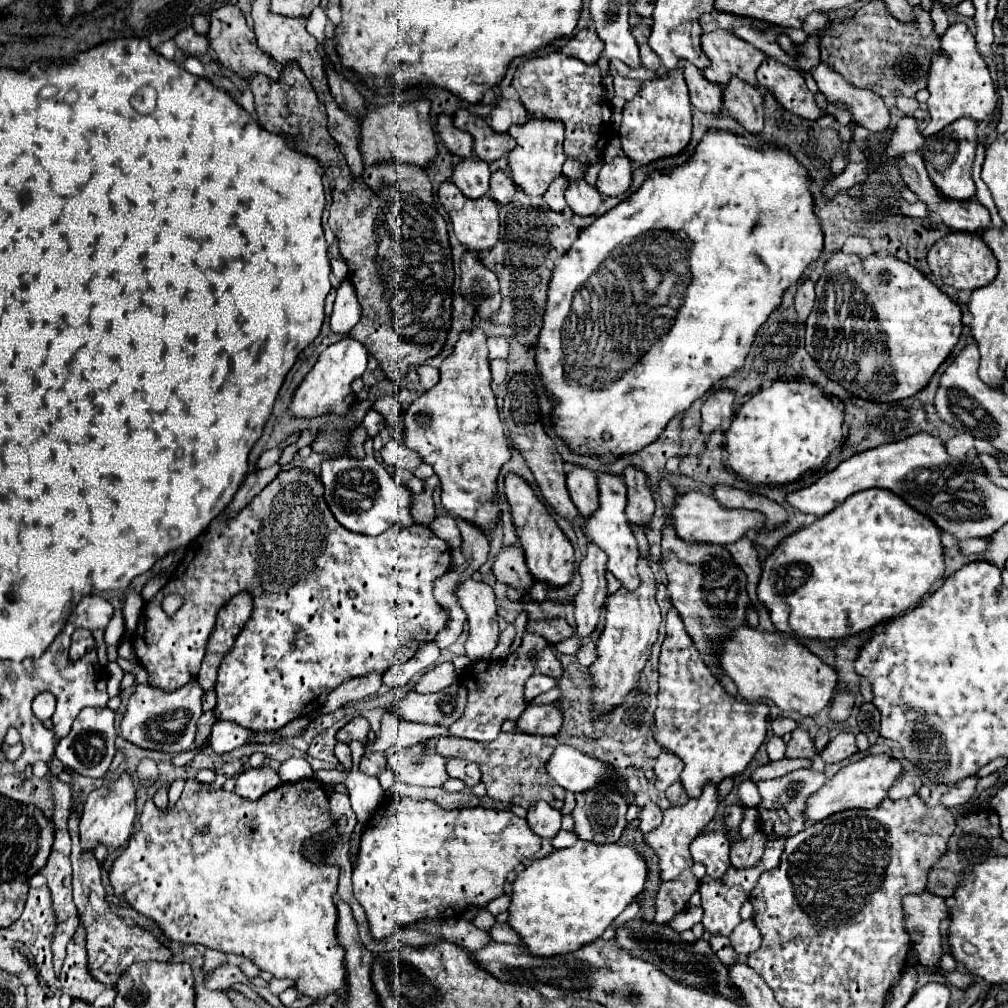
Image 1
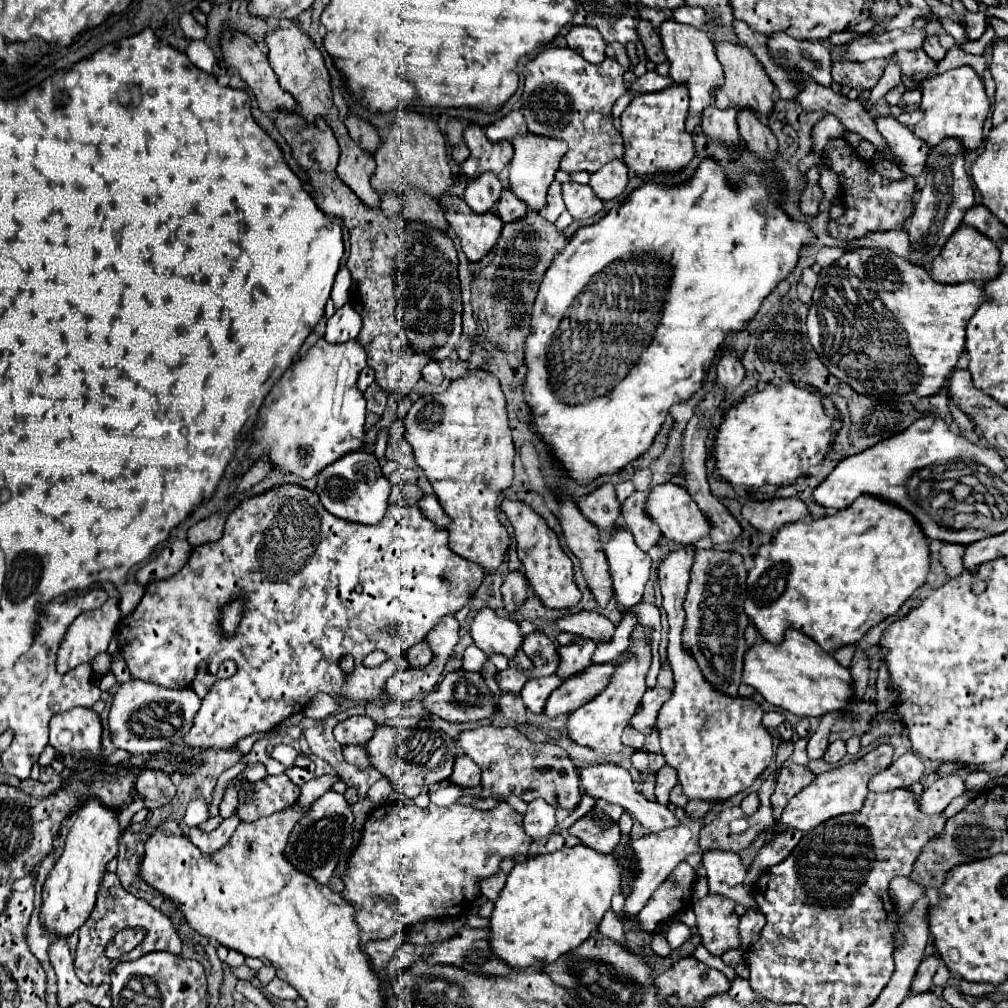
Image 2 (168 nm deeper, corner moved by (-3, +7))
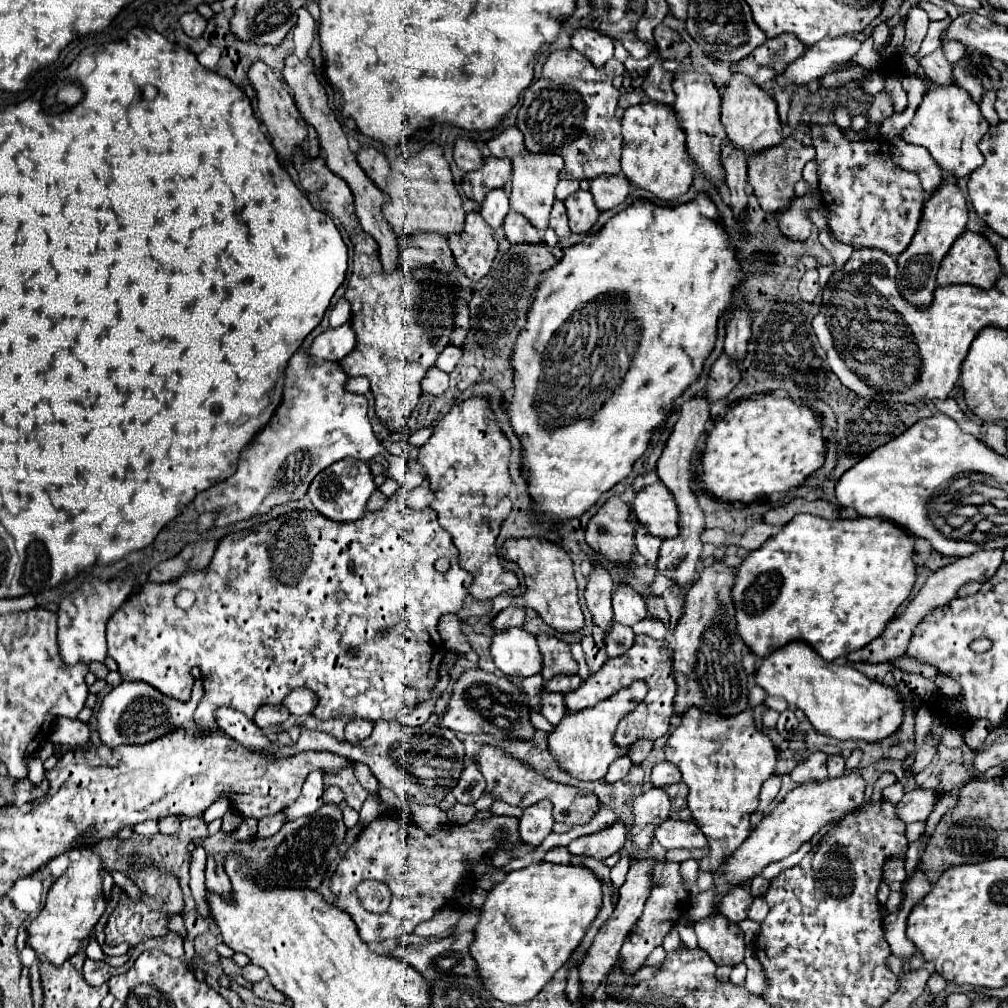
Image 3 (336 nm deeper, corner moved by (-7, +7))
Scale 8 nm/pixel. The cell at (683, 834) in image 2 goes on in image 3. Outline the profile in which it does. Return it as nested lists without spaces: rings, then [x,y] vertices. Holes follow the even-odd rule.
[[[635,860],[635,862],[631,862],[631,868],[627,872],[627,880],[625,880],[625,884],[619,890],[621,892],[619,904],[615,906],[615,910],[609,916],[609,920],[599,928],[593,944],[587,948],[587,952],[583,956],[583,962],[579,966],[581,996],[593,998],[595,990],[601,986],[601,982],[605,980],[605,976],[613,970],[613,966],[617,966],[617,962],[619,962],[619,948],[621,948],[625,936],[631,932],[633,924],[639,920],[639,916],[643,912],[643,906],[645,906],[645,900],[649,898],[649,888],[651,888],[649,872],[651,872],[653,864],[655,864],[655,860]]]

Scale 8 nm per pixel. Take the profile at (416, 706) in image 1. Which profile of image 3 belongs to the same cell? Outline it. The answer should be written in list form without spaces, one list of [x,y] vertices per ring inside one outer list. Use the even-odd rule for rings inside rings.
[[[467,670],[453,684],[453,696],[441,724],[463,734],[491,734],[497,740],[533,740],[535,728],[529,720],[529,708],[521,690],[511,678],[499,678],[483,670]]]

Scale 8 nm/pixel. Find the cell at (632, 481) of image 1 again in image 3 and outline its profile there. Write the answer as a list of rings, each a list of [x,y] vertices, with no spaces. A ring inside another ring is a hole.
[[[643,526],[637,528],[635,532],[635,544],[639,554],[647,560],[647,564],[655,564],[657,562],[657,554],[661,548],[661,538],[655,538],[651,534],[647,534],[647,530]]]

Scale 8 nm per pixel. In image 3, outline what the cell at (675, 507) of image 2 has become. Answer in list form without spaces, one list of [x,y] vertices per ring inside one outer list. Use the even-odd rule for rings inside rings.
[[[661,482],[643,486],[631,502],[631,512],[635,514],[637,522],[643,524],[653,536],[677,536],[677,506]]]

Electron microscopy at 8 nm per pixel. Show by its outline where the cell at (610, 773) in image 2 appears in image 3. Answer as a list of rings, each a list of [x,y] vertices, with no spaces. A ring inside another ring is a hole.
[[[665,820],[657,830],[655,830],[655,840],[665,848],[705,848],[707,838],[699,830],[695,822],[681,822],[681,820]]]

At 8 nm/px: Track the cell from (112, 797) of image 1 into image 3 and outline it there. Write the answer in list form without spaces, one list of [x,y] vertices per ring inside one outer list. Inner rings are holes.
[[[89,846],[75,848],[69,852],[71,854],[71,864],[65,870],[61,878],[49,888],[47,892],[47,902],[43,910],[37,914],[37,918],[27,926],[27,942],[35,950],[35,954],[53,964],[61,966],[65,960],[75,956],[79,952],[79,946],[85,938],[91,936],[97,920],[105,912],[105,902],[103,902],[103,892],[101,892],[101,870],[103,862],[99,856],[95,856]]]

